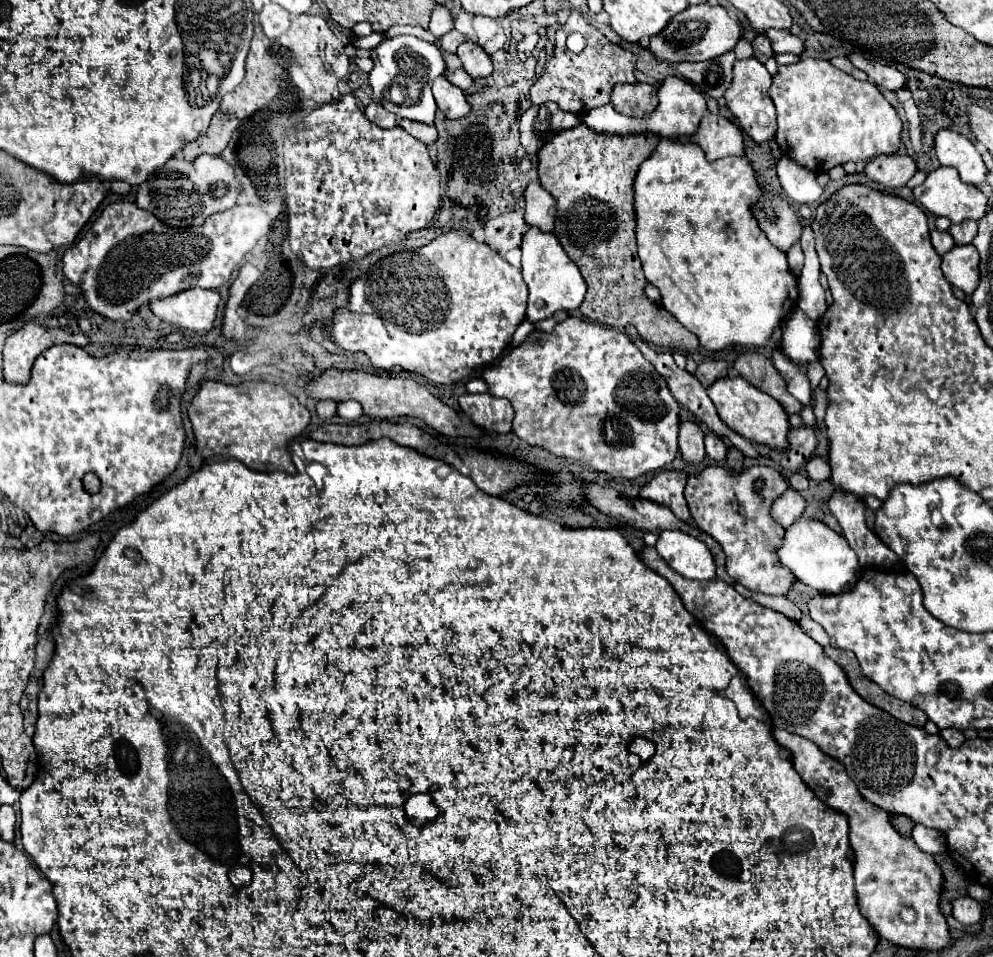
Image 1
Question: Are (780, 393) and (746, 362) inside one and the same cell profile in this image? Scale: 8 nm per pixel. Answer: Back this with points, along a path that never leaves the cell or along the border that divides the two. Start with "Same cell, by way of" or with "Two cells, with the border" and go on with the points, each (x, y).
Same cell, by way of (750, 376)

